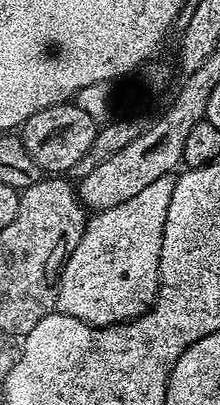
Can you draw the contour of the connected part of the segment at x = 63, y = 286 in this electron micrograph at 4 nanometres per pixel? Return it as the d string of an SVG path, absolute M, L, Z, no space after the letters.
M175 174L158 177L158 181L146 185L146 189L122 201L122 205L95 212L85 222L78 245L74 245L58 271L56 311L59 314L78 317L78 321L86 321L92 327L115 327L117 323L128 323L150 310L160 288L162 229L166 229L166 212L170 210L170 197L174 197L175 184Z

